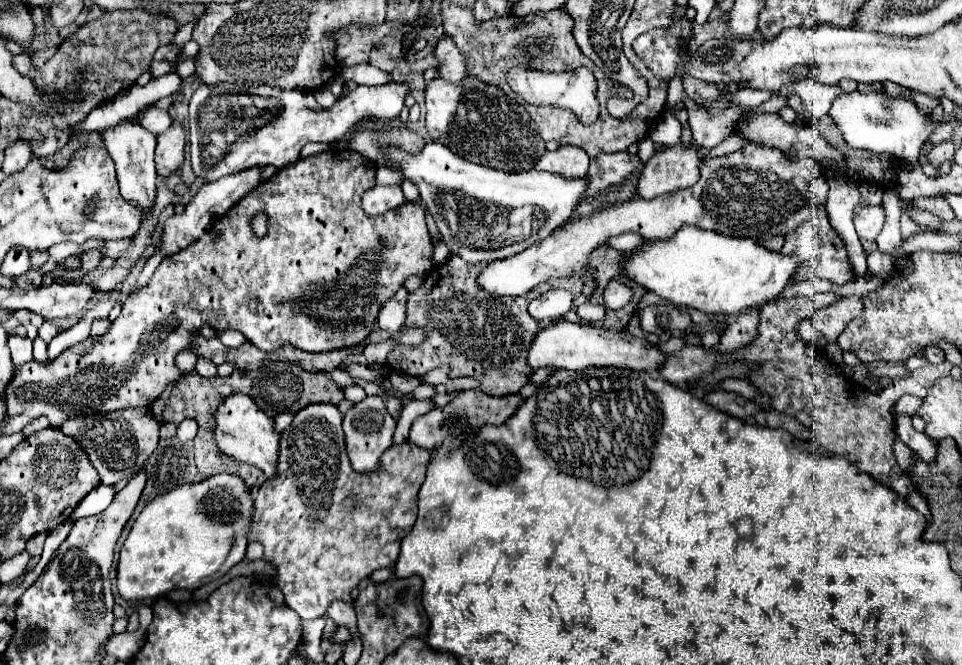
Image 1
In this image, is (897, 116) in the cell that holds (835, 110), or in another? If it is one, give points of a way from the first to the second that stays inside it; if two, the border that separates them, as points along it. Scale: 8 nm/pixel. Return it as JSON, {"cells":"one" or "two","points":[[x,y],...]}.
{"cells":"one","points":[[884,133],[905,122]]}

